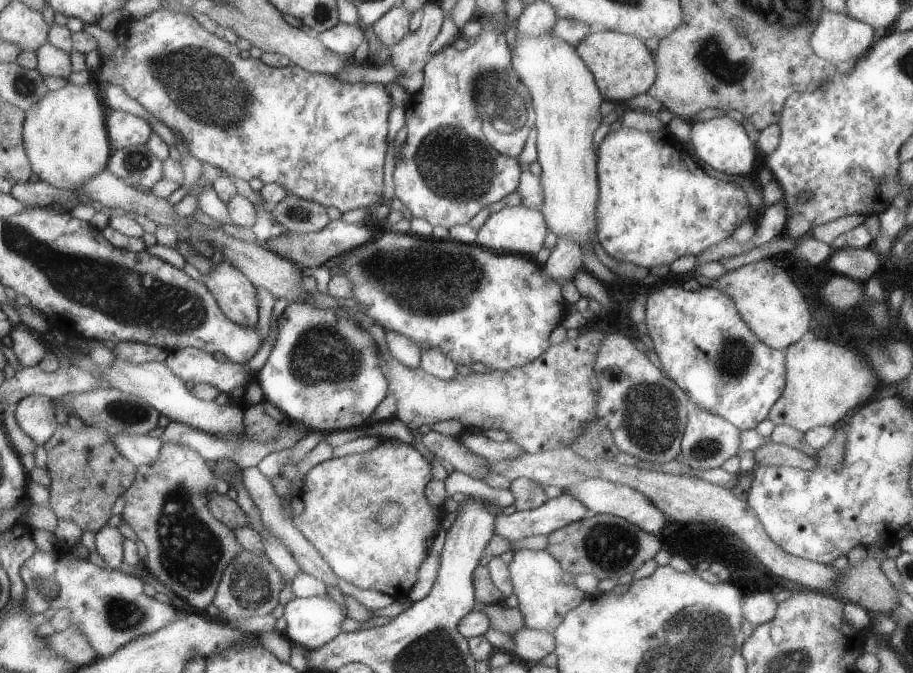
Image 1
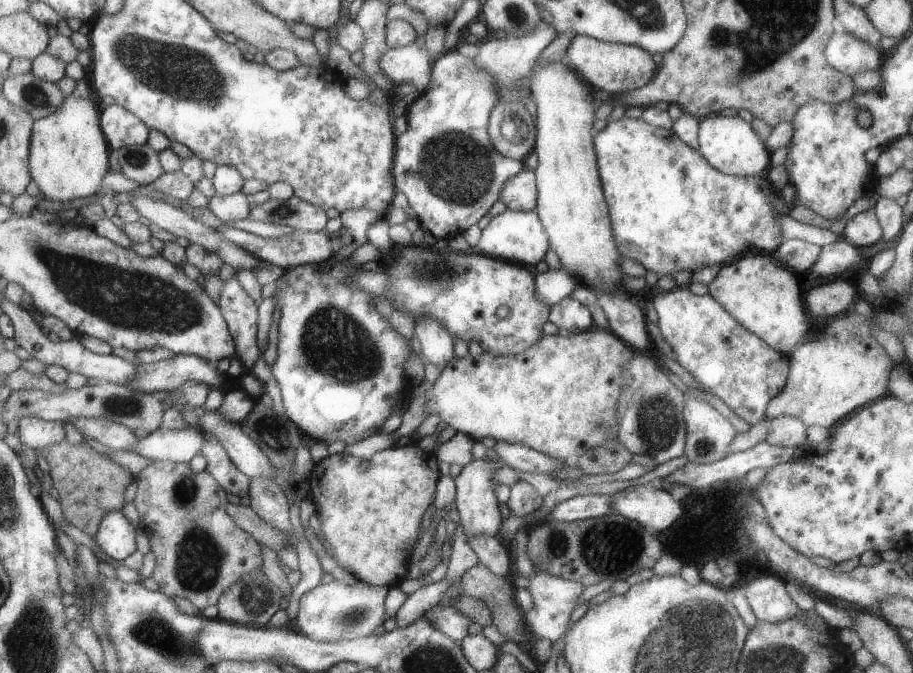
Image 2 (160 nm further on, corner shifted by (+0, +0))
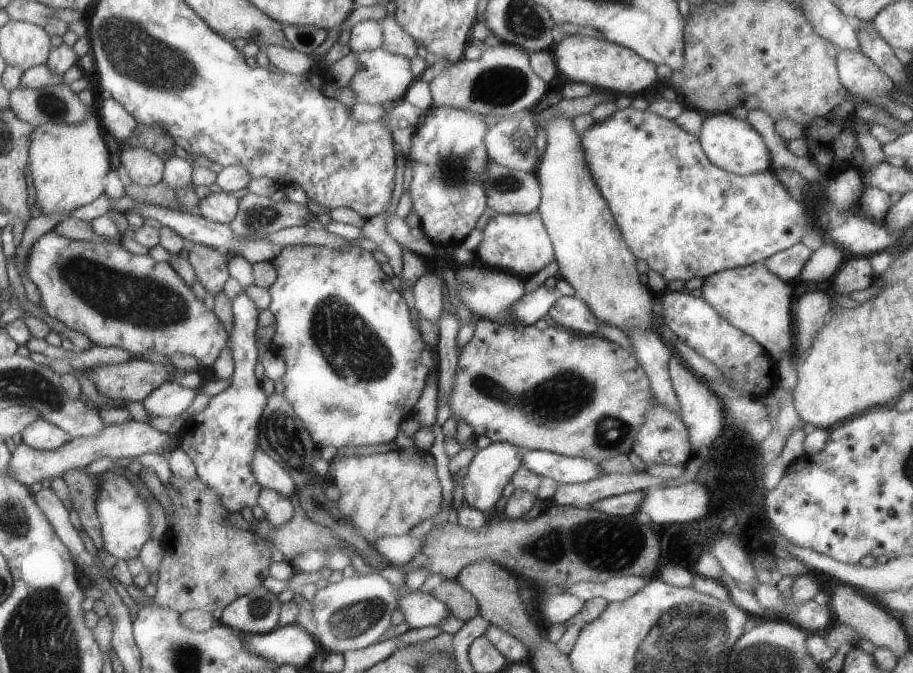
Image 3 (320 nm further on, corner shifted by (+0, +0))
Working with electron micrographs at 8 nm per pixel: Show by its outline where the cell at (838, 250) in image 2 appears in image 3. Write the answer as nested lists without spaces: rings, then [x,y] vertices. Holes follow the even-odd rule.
[[[824,242],[810,254],[797,278],[801,281],[809,280],[813,284],[819,284],[831,278],[845,258],[847,257],[844,252],[837,249],[833,243]]]

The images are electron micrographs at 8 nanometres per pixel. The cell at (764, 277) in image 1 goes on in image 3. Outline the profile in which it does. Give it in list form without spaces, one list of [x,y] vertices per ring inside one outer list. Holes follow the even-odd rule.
[[[762,263],[714,272],[703,279],[702,299],[731,326],[751,336],[775,361],[792,352],[793,317],[791,316],[791,288],[771,274]]]

